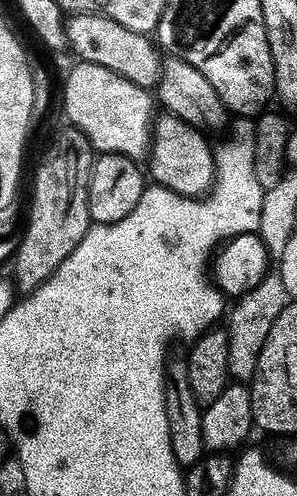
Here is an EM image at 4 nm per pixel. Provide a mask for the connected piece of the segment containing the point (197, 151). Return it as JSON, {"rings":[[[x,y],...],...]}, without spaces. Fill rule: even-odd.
{"rings":[[[163,115],[154,122],[149,154],[149,177],[160,189],[168,189],[186,197],[206,197],[215,186],[215,154],[213,145],[194,125],[186,125],[179,117]]]}

